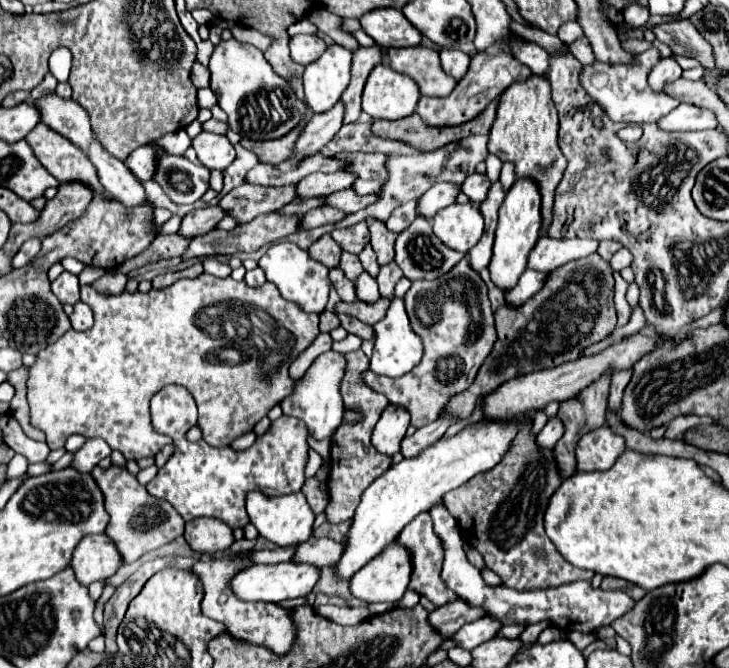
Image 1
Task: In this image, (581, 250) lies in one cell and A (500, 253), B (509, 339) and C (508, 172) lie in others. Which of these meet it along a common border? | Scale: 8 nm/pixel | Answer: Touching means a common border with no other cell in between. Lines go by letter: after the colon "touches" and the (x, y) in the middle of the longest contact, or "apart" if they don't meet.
A: touches (530, 251)
B: touches (570, 261)
C: apart

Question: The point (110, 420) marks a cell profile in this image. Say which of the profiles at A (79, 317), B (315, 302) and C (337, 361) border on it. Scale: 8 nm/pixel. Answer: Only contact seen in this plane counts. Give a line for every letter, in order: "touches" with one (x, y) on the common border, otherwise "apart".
A: touches (92, 315)
B: touches (290, 301)
C: touches (290, 392)

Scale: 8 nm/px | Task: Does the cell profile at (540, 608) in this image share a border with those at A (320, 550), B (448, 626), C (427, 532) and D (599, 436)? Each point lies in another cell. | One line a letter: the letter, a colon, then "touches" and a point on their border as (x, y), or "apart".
A: apart
B: touches (471, 605)
C: touches (443, 557)
D: apart

